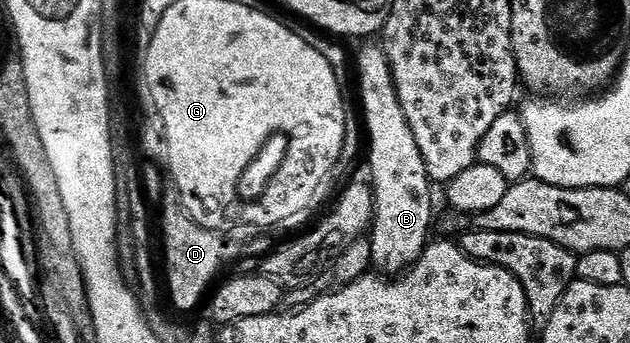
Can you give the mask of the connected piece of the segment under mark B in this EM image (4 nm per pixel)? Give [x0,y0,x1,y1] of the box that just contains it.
[357,44,435,275]

